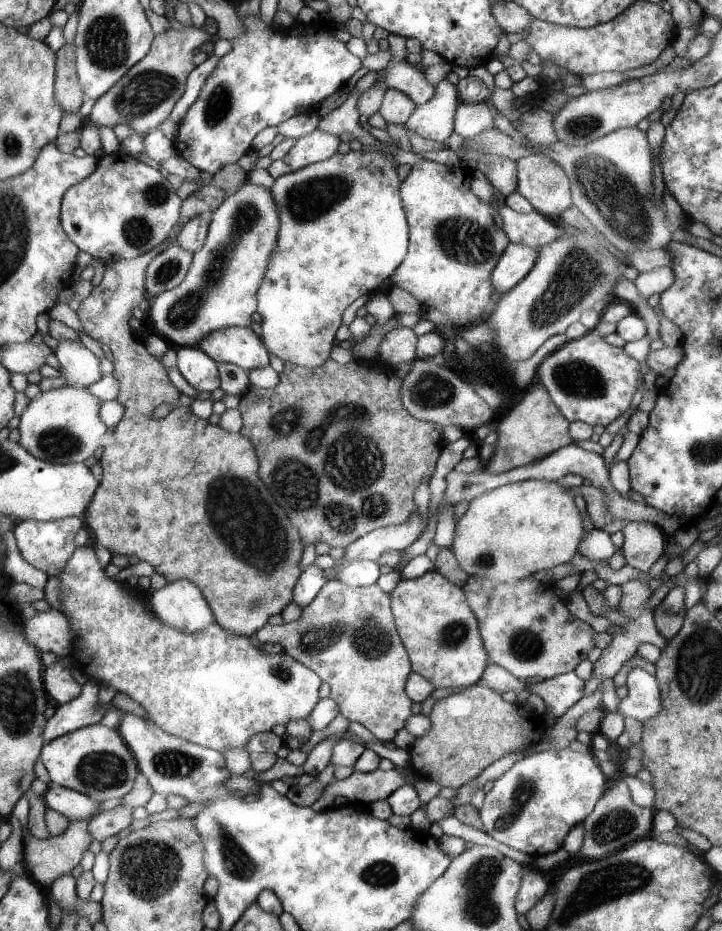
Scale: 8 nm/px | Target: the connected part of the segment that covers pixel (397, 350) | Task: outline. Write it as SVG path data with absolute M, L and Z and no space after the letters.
M396 327L381 340L378 359L392 366L400 362L412 362L415 358L418 335L409 327Z

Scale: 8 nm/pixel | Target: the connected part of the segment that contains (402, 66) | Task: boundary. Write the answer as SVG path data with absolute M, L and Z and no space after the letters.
M406 60L386 70L385 83L388 89L399 90L417 105L428 102L436 92L435 87L426 80L422 67L417 67Z

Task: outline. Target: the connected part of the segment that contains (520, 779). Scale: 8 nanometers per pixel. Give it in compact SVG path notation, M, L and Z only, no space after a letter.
M565 748L534 753L518 760L485 794L479 813L486 833L535 858L555 853L564 844L568 830L574 824L583 823L608 790L608 774L600 770L594 751L587 755Z

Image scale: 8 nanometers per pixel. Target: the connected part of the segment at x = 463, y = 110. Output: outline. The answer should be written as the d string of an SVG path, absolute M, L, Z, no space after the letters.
M486 100L476 103L459 101L454 118L454 130L460 136L472 138L486 129L495 127L494 118L498 109L489 106Z

